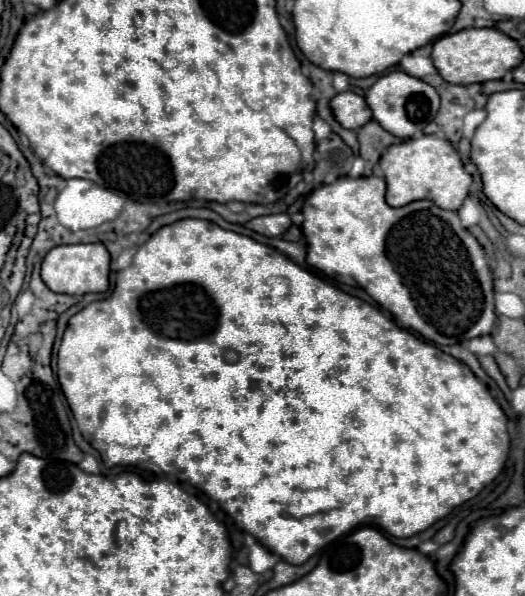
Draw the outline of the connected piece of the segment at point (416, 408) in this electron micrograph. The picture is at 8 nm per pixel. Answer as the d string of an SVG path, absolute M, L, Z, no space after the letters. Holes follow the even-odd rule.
M181 219L181 221L175 221L171 225L165 225L161 227L157 233L151 235L149 241L145 241L137 253L133 255L133 263L129 269L123 269L117 273L117 281L115 281L115 289L113 293L107 297L107 299L101 299L101 301L93 301L89 303L85 309L81 309L79 313L75 313L71 319L69 319L69 325L65 329L65 335L63 335L63 341L61 341L61 347L59 347L59 369L57 369L57 377L59 377L59 383L61 383L61 389L67 397L67 403L73 411L73 417L83 433L83 437L91 443L91 447L95 447L99 453L101 453L101 459L107 467L115 467L115 465L125 465L125 467L137 467L137 469L143 469L143 471L151 471L155 475L159 473L175 473L175 477L179 481L187 481L195 487L201 487L203 493L207 493L211 499L215 499L221 509L225 513L229 513L233 517L233 521L247 533L251 533L255 539L259 539L259 543L267 549L271 549L271 553L283 557L287 563L293 563L293 565L301 565L305 563L311 555L315 555L321 547L333 543L337 537L357 529L357 527L363 527L363 525L371 525L371 527L377 527L377 529L383 529L387 531L389 535L393 537L413 537L415 533L421 533L425 531L427 527L431 527L435 521L443 519L447 513L451 513L453 507L465 503L467 499L473 499L483 487L487 487L503 469L505 461L507 461L507 453L509 453L509 433L507 433L507 417L503 413L503 409L499 407L499 403L489 395L487 387L473 375L473 371L459 359L443 353L441 349L437 349L435 345L429 345L425 341L421 341L419 337L411 335L407 329L401 329L393 319L385 317L377 307L373 307L371 303L365 303L353 295L347 295L345 291L333 287L331 283L323 281L321 277L301 269L297 263L293 263L291 259L287 259L281 251L269 247L269 245L263 245L247 235L239 235L235 231L225 231L221 229L219 225L211 223L211 221L205 221L205 219ZM461 473L465 475L465 483L455 483L453 477Z

